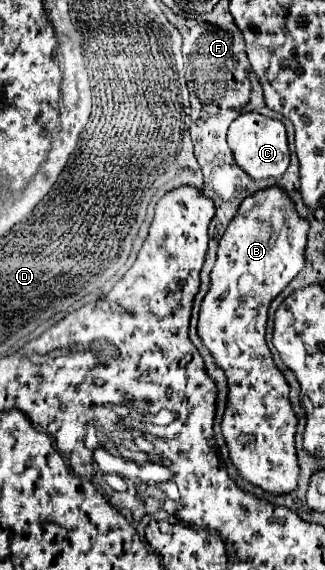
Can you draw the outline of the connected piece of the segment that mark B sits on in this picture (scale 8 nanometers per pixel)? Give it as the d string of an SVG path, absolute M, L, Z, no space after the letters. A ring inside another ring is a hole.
M272 186L268 190L256 192L254 196L248 196L220 240L218 258L210 274L210 290L204 296L204 302L200 308L200 320L198 320L198 336L202 344L210 350L214 364L224 370L228 380L228 400L226 400L226 410L224 410L220 428L230 452L230 460L236 466L242 480L274 496L290 494L298 488L300 468L298 468L298 458L294 448L294 432L296 432L298 420L290 406L290 398L288 398L290 388L284 376L280 374L280 370L274 366L272 354L264 340L266 312L270 302L280 294L280 290L284 290L286 284L302 270L306 234L308 234L308 222L298 218L292 202L280 188ZM276 208L282 208L284 212L284 224L282 224L282 230L278 232L270 224L272 212Z

